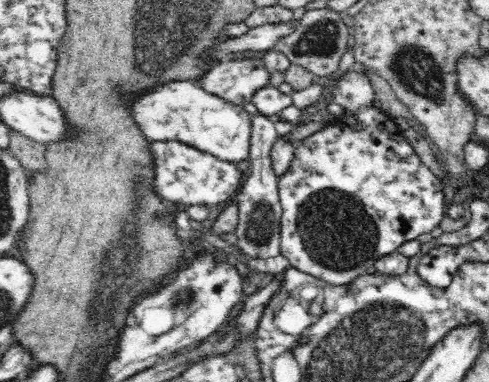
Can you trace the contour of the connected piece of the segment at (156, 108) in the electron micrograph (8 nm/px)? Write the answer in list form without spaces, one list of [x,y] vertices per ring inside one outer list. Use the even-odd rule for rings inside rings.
[[[172,80],[172,82],[140,90],[136,94],[130,94],[128,98],[121,98],[128,115],[140,133],[150,141],[178,141],[188,146],[194,146],[203,152],[214,154],[214,157],[238,164],[250,156],[252,120],[250,114],[242,106],[231,104],[219,97],[206,93],[193,80]]]

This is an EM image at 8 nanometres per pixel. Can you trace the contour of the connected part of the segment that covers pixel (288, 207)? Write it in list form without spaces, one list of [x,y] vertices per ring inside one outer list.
[[[355,69],[346,71],[334,83],[331,94],[332,102],[342,107],[344,112],[330,121],[329,125],[297,143],[294,148],[294,158],[290,168],[288,168],[286,173],[278,177],[277,189],[281,209],[283,210],[280,220],[280,250],[284,258],[289,260],[290,267],[314,276],[317,280],[321,279],[332,285],[344,286],[354,282],[358,276],[366,274],[366,270],[370,270],[379,258],[396,252],[397,248],[402,246],[404,242],[416,239],[420,234],[428,234],[432,229],[438,227],[444,217],[446,207],[444,207],[444,193],[442,193],[443,185],[441,180],[435,177],[430,169],[421,162],[418,154],[409,144],[408,138],[404,135],[404,131],[398,128],[394,119],[375,106],[375,101],[377,100],[376,92],[366,73]]]

